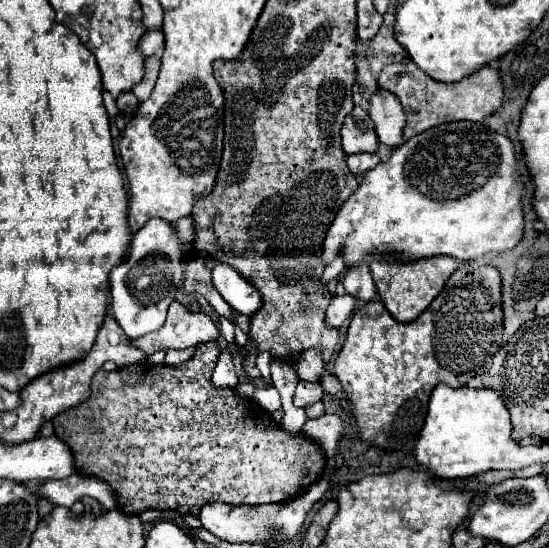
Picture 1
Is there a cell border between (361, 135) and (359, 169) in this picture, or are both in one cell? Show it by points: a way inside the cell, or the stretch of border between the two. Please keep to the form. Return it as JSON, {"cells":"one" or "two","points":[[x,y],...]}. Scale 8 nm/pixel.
{"cells":"two","points":[[347,155],[360,153],[377,153]]}

